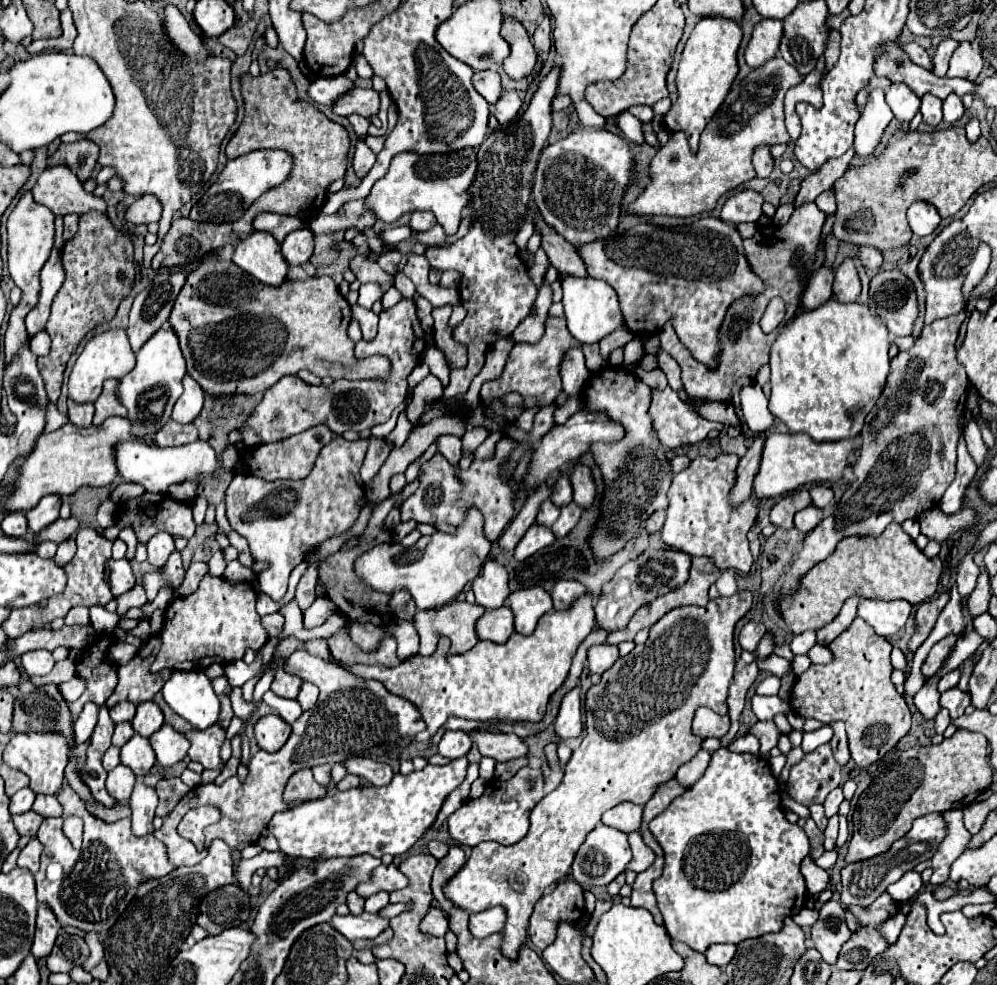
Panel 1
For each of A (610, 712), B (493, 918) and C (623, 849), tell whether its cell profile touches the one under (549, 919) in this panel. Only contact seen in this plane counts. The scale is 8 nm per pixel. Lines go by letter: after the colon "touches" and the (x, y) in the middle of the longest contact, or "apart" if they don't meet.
A: touches (538, 900)
B: apart
C: touches (577, 882)

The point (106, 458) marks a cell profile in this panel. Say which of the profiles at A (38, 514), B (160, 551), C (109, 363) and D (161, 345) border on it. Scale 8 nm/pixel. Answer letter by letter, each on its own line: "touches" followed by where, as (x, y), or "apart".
A: touches (40, 500)
B: apart
C: apart
D: touches (136, 433)

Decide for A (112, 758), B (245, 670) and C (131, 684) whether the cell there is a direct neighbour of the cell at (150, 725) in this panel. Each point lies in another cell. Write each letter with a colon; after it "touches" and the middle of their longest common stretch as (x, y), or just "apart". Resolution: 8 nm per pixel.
A: apart
B: apart
C: touches (144, 701)

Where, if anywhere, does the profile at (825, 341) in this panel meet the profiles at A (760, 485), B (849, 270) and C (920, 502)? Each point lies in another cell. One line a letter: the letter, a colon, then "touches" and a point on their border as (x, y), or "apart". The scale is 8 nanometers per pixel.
A: touches (821, 441)
B: touches (842, 301)
C: touches (877, 400)

